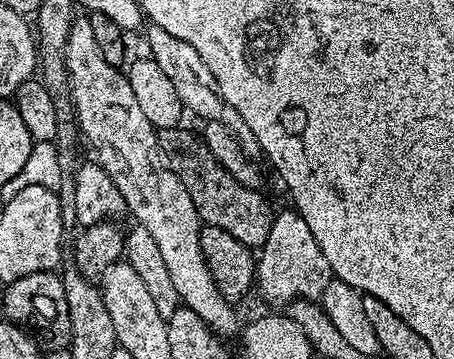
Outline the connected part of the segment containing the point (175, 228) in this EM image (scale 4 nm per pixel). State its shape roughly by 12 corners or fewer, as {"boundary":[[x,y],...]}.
{"boundary":[[91,18],[64,50],[79,134],[217,336],[236,311],[208,268],[186,185],[164,163]]}

